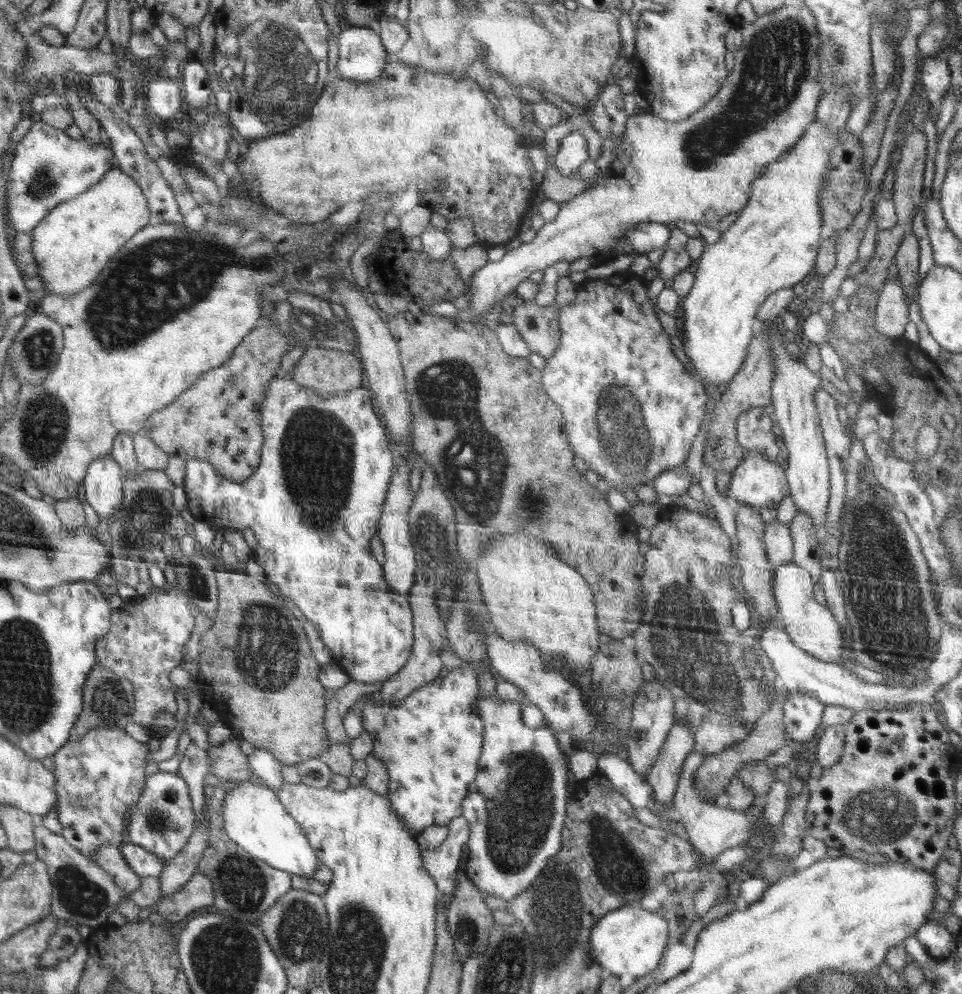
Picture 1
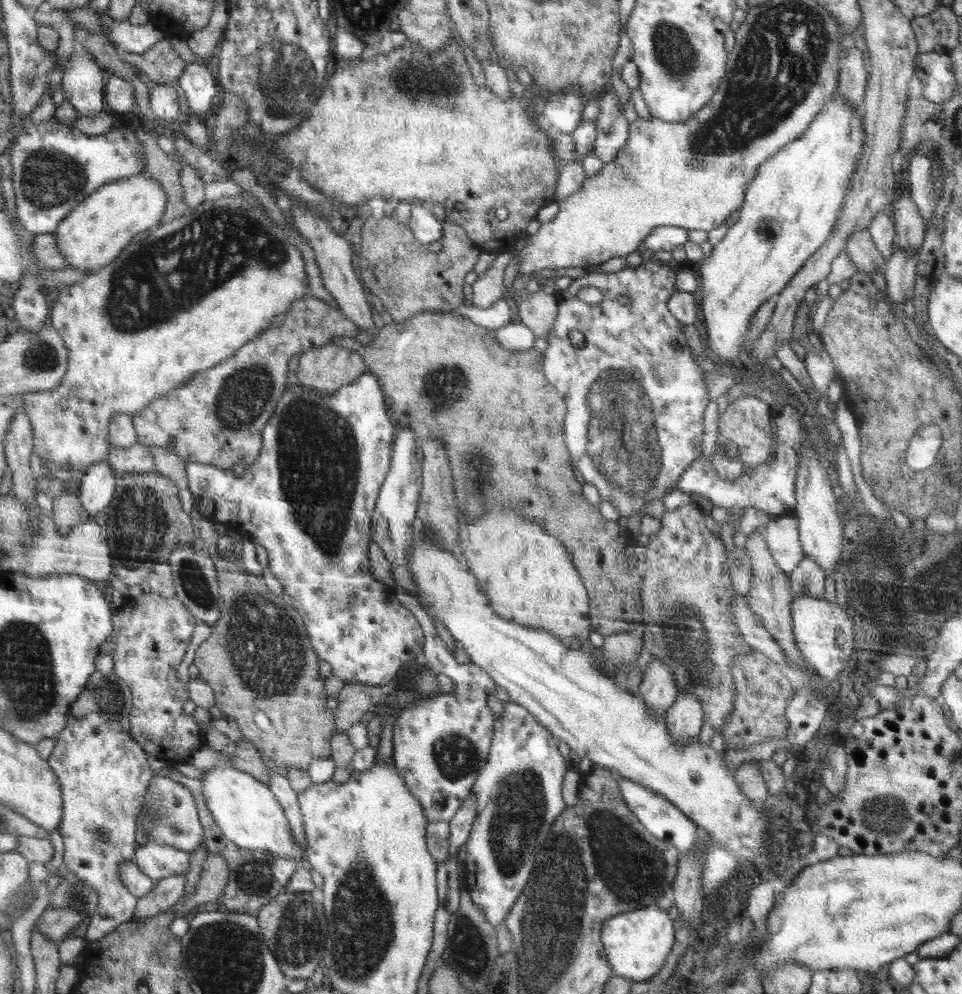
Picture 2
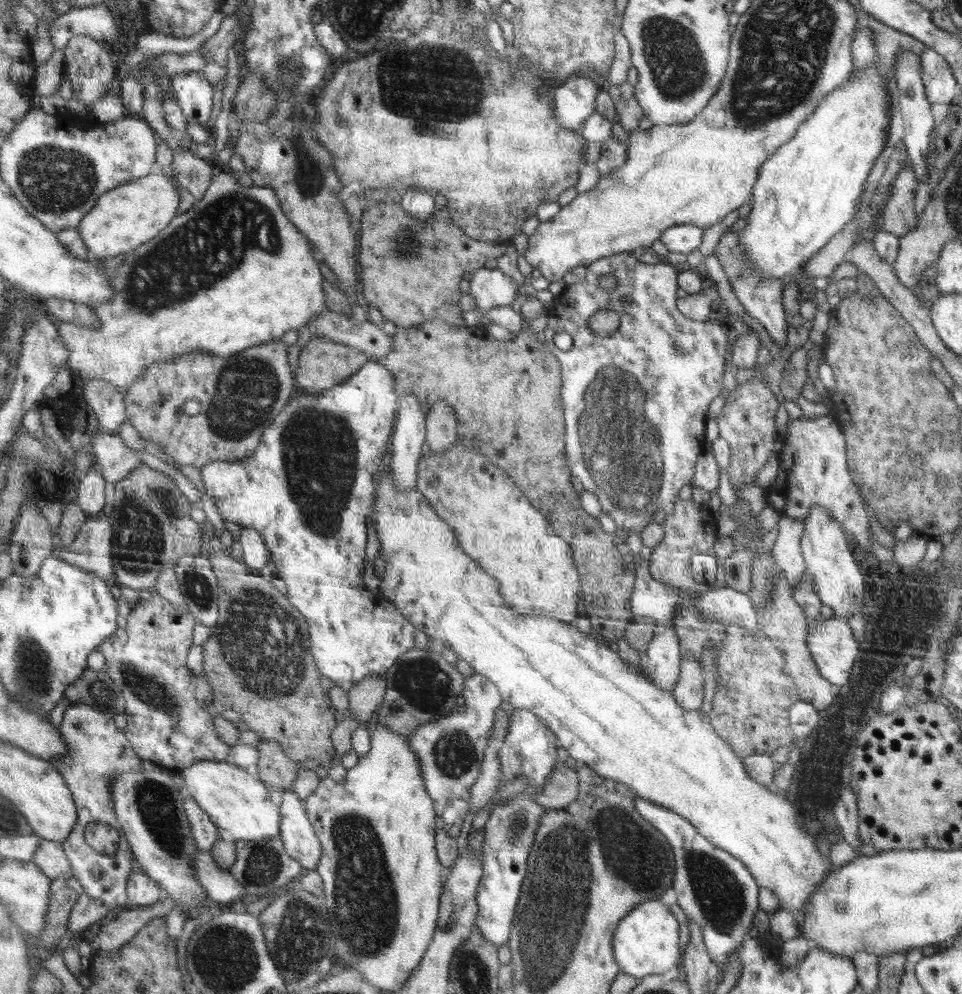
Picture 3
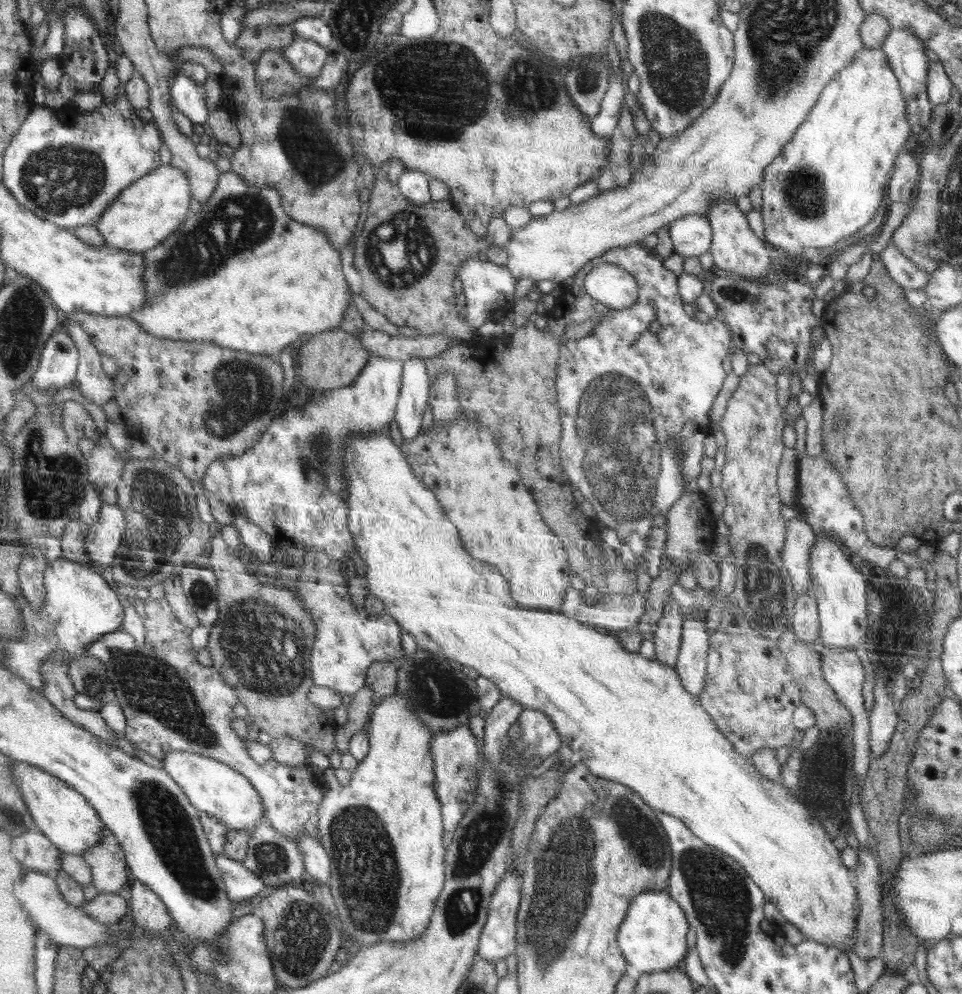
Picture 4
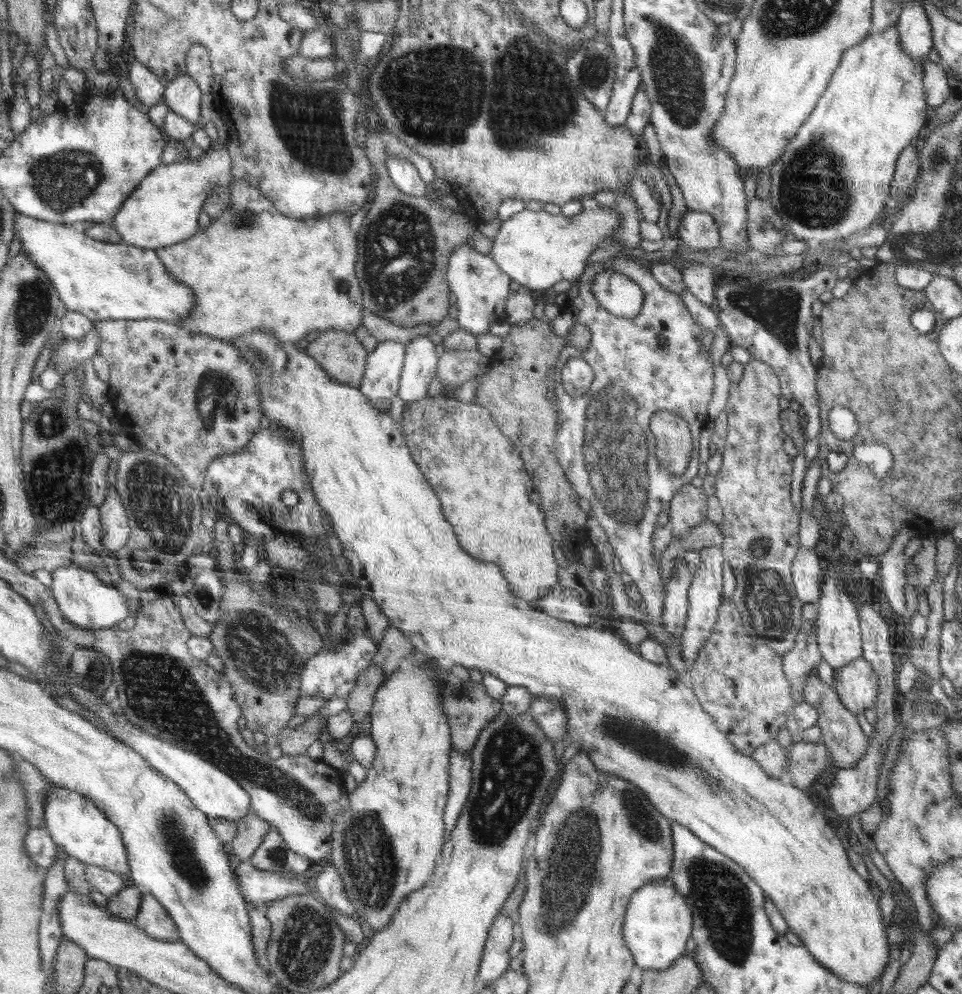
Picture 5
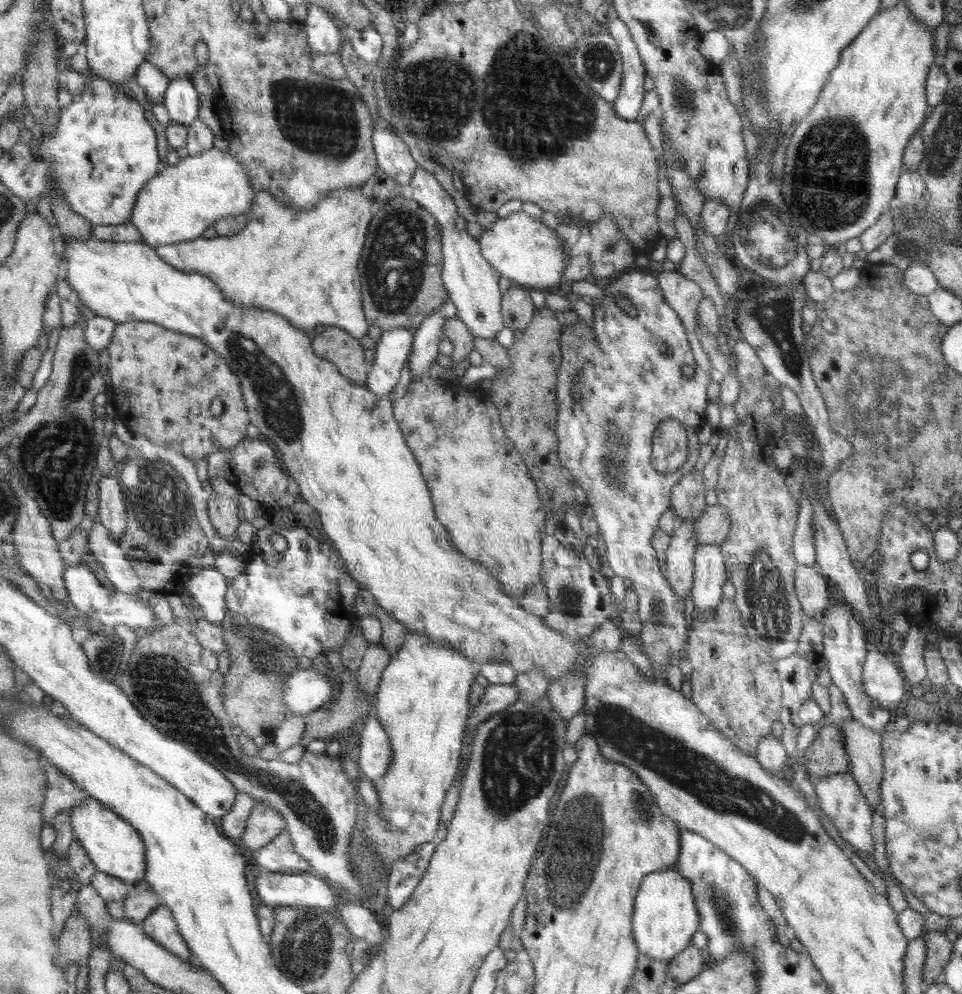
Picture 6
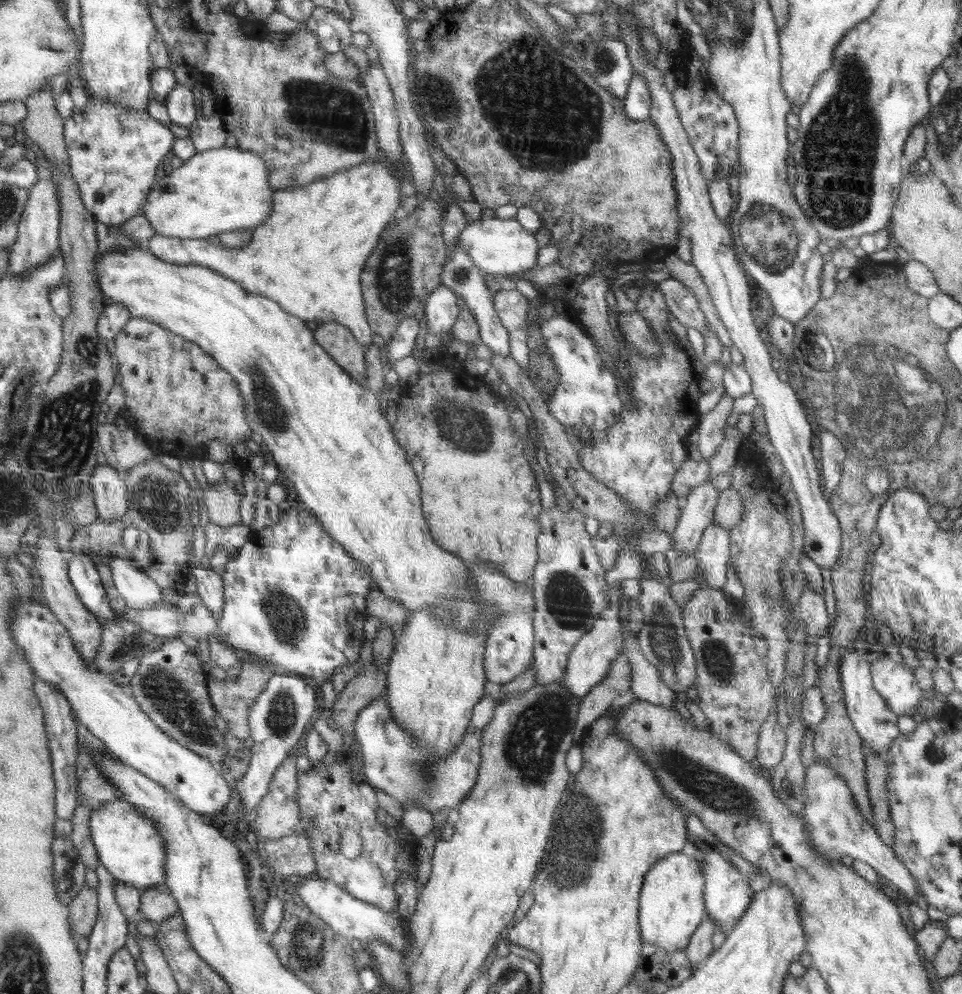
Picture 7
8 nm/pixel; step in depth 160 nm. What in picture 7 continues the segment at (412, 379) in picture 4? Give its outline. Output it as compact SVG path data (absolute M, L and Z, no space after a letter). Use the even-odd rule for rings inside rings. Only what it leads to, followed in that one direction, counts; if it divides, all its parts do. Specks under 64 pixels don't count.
M444 282L430 293L425 306L426 324L430 334L448 334L456 322L461 308L456 303L456 296Z

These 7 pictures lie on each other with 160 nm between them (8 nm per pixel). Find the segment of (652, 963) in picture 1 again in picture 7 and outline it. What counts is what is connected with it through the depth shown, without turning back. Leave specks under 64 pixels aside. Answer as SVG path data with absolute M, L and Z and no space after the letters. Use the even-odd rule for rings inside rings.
M682 851L667 854L650 867L639 892L638 926L643 942L655 944L666 952L687 947L690 937L706 917L703 899L706 879L702 867L704 863Z

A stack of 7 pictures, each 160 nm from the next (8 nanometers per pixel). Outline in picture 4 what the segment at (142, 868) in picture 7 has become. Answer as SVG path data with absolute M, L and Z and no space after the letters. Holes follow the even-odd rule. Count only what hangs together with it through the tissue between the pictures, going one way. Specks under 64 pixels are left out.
M14 761L13 774L16 775L17 786L20 786L26 805L35 819L34 828L41 830L62 851L81 856L94 845L101 844L101 838L106 837L106 827L85 795L62 779L26 762Z

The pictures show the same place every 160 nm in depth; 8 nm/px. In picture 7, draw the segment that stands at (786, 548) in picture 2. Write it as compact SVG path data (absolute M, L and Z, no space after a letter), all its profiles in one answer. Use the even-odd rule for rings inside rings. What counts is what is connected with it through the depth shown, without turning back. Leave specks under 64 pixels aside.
M807 580L800 596L798 616L808 629L807 636L817 639L826 636L831 621L828 619L824 597L816 594L816 591L808 585Z

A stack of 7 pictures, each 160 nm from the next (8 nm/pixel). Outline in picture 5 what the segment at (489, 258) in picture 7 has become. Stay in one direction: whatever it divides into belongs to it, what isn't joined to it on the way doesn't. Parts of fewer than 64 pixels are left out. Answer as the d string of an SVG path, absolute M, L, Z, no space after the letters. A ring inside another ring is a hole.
M588 206L570 218L548 214L544 209L534 212L525 208L501 221L489 257L524 289L545 291L560 280L576 280L584 272L588 257L617 228L619 214L613 208Z

